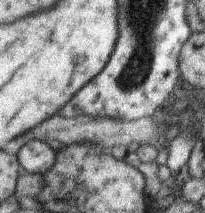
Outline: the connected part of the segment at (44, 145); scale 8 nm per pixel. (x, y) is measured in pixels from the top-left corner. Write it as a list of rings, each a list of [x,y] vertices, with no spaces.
[[[33,140],[16,154],[23,172],[45,175],[57,162],[57,153],[46,141]]]

